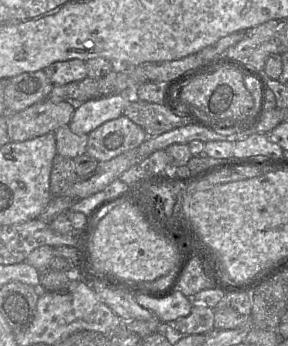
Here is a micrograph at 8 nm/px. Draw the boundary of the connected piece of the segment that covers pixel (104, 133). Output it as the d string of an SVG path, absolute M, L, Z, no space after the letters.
M125 115L107 121L88 134L86 154L99 162L111 160L147 139L145 130Z

